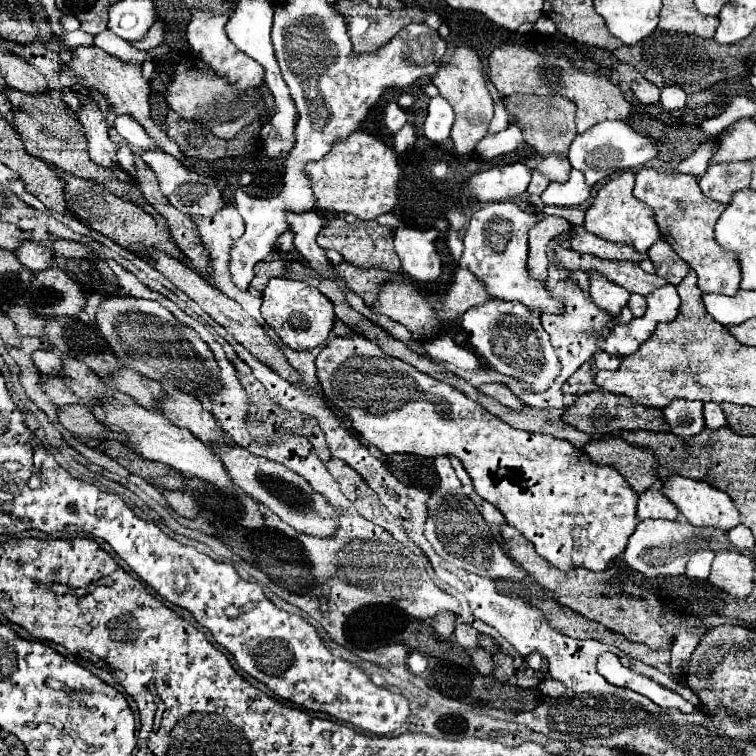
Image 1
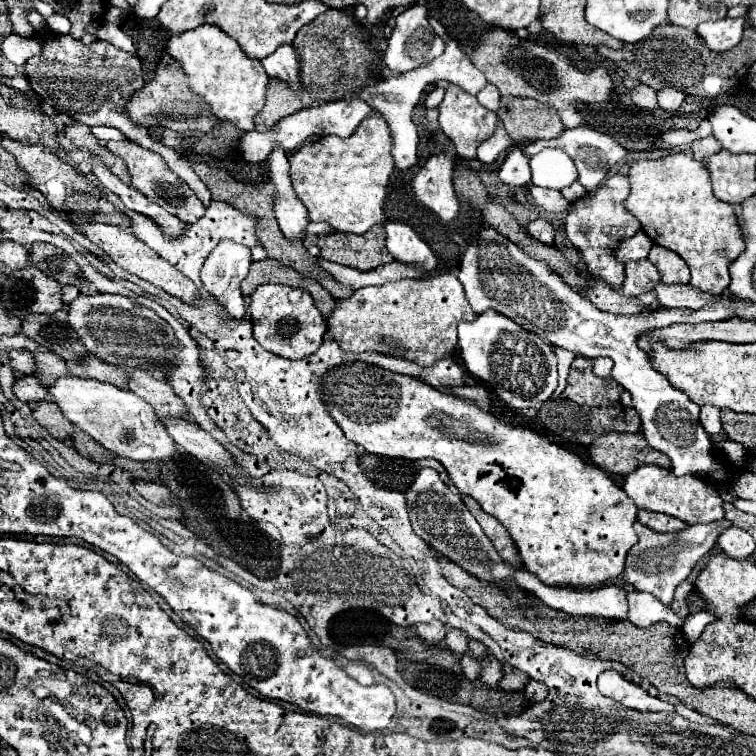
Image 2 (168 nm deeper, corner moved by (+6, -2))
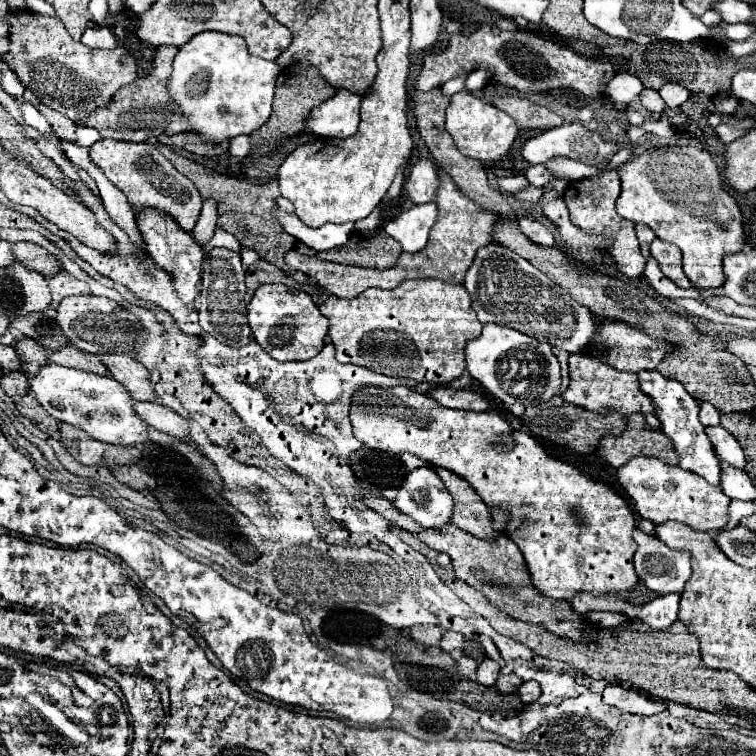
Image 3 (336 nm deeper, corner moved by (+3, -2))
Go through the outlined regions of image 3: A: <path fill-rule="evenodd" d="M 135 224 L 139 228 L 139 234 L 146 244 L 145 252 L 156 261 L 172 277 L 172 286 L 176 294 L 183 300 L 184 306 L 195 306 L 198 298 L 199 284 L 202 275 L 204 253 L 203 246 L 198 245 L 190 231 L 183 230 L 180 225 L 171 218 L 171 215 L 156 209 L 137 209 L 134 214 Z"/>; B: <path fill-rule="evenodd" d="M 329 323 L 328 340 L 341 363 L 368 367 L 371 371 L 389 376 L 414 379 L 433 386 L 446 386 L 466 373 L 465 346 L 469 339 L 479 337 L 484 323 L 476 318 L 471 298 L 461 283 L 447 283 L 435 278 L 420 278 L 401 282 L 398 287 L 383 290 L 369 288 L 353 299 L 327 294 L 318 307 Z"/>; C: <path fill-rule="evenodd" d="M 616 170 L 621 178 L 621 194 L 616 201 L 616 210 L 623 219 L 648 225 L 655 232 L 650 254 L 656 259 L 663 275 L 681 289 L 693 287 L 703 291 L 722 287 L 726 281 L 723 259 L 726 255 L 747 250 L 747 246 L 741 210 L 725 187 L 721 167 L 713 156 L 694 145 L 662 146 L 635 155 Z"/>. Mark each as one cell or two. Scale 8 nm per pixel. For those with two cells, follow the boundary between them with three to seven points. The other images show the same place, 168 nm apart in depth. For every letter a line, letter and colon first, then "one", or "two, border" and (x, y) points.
A: one
B: one
C: two, border (656, 238), (674, 244), (678, 248), (681, 252), (684, 274), (692, 286)

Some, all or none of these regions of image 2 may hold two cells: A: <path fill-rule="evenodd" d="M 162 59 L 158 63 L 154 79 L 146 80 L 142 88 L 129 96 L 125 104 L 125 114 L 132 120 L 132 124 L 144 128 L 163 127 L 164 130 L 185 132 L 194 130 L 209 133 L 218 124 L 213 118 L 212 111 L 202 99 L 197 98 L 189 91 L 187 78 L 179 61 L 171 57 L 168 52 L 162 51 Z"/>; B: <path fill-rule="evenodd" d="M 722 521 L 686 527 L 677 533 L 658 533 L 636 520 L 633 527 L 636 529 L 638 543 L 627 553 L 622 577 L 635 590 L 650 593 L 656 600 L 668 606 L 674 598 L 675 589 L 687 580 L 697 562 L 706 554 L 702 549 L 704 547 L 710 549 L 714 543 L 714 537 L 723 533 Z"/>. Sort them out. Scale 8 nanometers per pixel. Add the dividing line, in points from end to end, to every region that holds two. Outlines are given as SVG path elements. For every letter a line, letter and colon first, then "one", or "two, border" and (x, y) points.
A: one
B: one

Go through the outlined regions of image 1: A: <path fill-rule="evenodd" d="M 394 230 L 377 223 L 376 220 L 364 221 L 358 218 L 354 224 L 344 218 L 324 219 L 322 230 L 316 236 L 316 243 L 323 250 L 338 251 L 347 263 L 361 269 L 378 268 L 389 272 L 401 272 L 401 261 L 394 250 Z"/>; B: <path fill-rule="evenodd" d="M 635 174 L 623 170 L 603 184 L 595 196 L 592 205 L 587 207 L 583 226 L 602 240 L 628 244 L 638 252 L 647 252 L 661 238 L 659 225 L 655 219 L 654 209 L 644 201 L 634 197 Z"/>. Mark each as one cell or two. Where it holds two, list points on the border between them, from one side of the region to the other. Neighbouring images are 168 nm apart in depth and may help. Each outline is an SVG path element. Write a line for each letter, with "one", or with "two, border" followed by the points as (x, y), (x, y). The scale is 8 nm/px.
A: one
B: one

